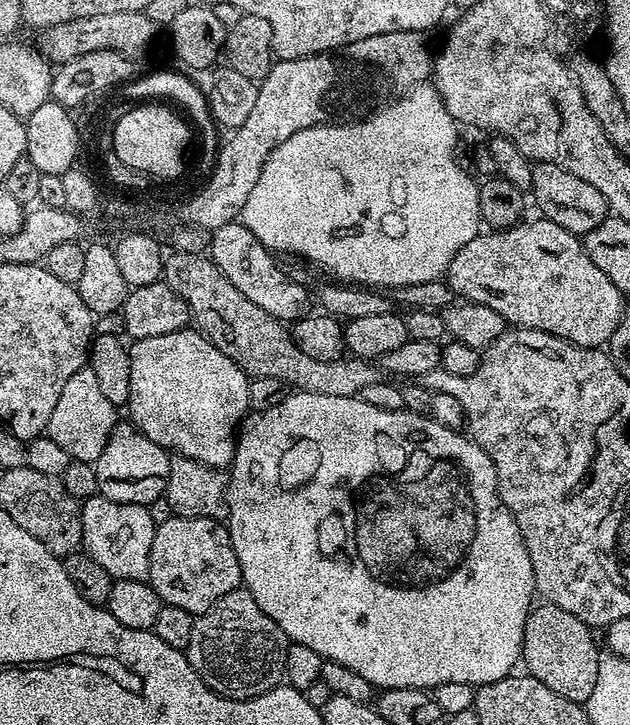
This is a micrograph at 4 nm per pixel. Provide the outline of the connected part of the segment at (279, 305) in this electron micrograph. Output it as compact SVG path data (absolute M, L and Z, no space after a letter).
M233 222L215 229L210 236L210 259L230 278L241 294L246 294L254 306L262 306L266 314L281 322L295 322L309 315L314 308L314 296L308 293L296 280L291 280L276 265L277 257L271 248L257 244L254 234L243 222Z

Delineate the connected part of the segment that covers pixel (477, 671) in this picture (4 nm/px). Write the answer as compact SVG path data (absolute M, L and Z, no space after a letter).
M293 391L284 401L279 402L270 409L261 412L253 411L244 417L236 438L236 453L232 455L230 475L228 476L228 518L226 527L230 534L230 542L234 546L234 554L238 554L238 566L240 567L240 578L243 587L247 588L249 594L262 606L262 610L287 634L289 641L293 644L310 646L310 650L318 650L318 654L325 661L337 660L344 668L349 668L356 676L361 676L368 684L373 684L376 690L386 688L423 688L431 690L437 688L442 682L466 682L473 686L498 682L502 678L513 675L515 664L519 665L524 650L524 627L528 613L534 607L532 596L537 595L536 583L534 582L534 566L530 566L530 554L526 550L526 542L518 540L516 536L512 542L496 542L494 534L490 532L490 526L498 526L498 522L492 522L496 516L496 500L500 496L496 485L496 467L494 462L485 452L480 450L479 444L471 438L465 438L461 444L456 444L458 433L449 428L441 428L428 414L419 412L391 412L390 410L374 410L370 402L360 399L359 396L327 396L326 394L314 394L313 392Z

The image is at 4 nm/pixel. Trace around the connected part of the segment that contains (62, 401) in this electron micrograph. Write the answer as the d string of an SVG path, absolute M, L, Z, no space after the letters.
M85 366L66 381L66 386L62 386L62 395L54 405L54 414L50 414L46 435L58 442L58 446L62 446L62 450L66 450L66 454L72 459L92 464L98 458L98 454L106 450L106 442L116 429L116 412L117 405L102 395L94 370Z

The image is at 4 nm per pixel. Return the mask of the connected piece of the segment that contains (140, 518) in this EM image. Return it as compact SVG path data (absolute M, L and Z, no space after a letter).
M99 494L83 501L80 505L80 517L82 518L82 545L83 551L88 553L106 574L110 574L113 581L117 580L143 580L147 581L150 574L150 546L154 546L154 534L158 523L157 517L152 517L153 509L143 504L127 504L126 502L114 502L110 498Z

